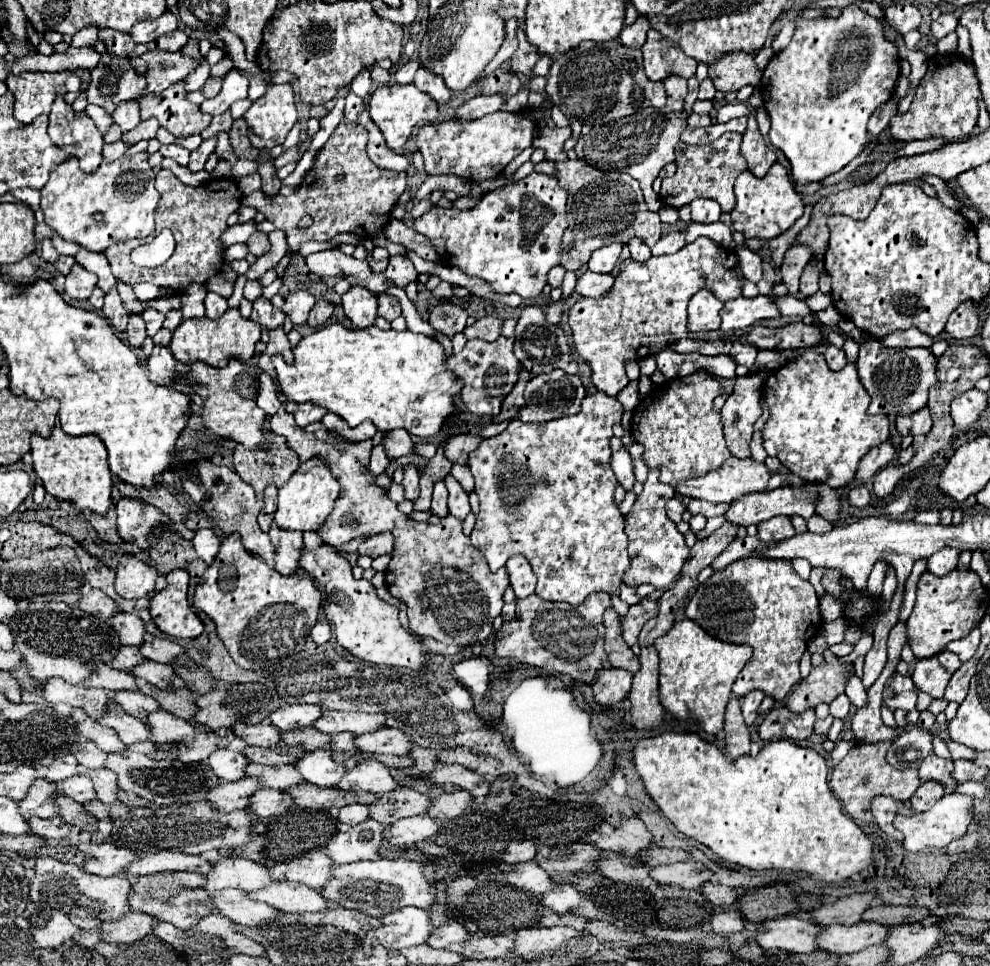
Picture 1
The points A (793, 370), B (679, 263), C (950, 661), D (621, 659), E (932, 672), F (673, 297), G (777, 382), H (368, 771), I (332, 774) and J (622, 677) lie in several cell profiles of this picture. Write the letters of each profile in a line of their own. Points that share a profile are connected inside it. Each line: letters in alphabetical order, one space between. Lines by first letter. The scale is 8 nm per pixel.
A G
B F
C
D
E
H
I
J

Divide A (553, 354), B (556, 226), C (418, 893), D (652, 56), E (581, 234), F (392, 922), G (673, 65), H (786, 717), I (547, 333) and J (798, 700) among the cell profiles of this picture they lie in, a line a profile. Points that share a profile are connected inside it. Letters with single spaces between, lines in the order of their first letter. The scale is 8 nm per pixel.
A I
B
C
D G
E
F
H
J

